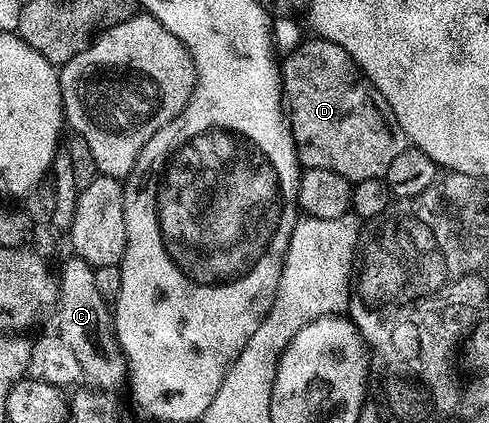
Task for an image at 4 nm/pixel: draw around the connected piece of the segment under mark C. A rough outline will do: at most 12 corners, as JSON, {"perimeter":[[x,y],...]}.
{"perimeter":[[59,266],[56,333],[110,392],[127,363],[95,267]]}

